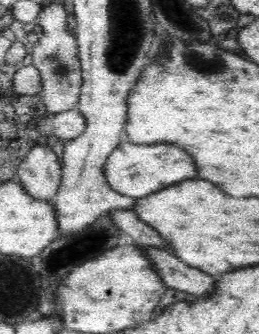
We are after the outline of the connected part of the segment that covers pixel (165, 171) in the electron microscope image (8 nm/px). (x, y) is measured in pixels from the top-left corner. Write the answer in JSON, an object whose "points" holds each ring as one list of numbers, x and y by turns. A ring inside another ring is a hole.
{"points":[[122,143,106,158,104,175,107,182,119,194,128,197,146,197,154,193,154,189,162,189,166,185,174,185,184,179,196,177,196,167,192,157,174,145,138,145,138,143],[162,153,162,159,160,159]]}

